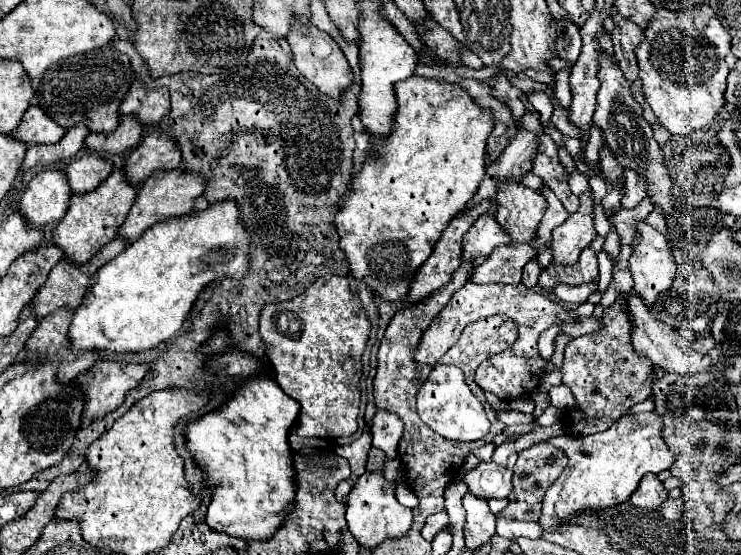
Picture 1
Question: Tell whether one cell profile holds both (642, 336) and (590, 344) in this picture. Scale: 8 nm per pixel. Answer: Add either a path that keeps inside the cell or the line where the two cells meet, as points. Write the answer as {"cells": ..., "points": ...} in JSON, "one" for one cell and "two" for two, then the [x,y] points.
{"cells":"two","points":[[626,299],[629,301],[631,319],[634,324],[634,330],[631,333],[634,348],[638,351],[639,355],[644,355],[651,359],[655,366]]}

